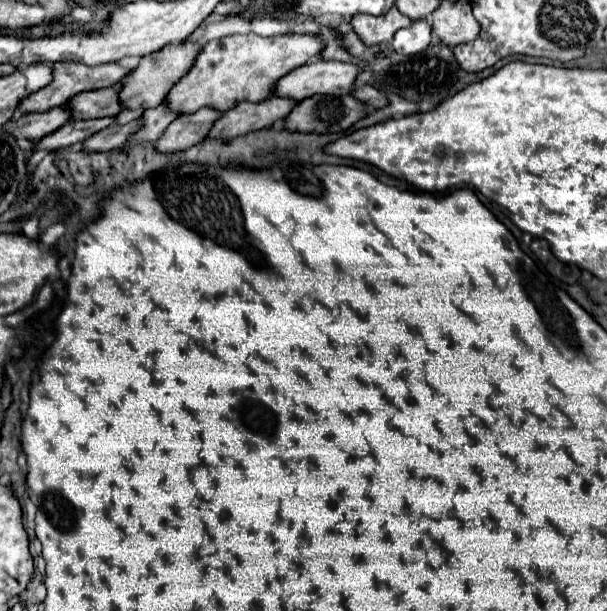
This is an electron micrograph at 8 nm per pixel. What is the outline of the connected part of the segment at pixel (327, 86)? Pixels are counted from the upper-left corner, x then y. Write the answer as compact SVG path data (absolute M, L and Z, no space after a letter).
M314 60L286 74L276 84L274 96L290 96L294 100L304 100L314 94L344 96L354 90L356 76L358 66L350 62Z

